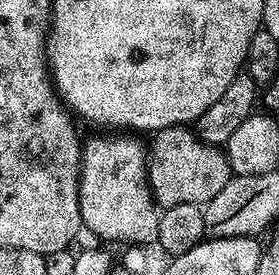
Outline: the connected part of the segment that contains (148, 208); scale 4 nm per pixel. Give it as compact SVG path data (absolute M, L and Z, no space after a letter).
M132 136L109 137L105 141L86 142L81 153L81 174L79 179L79 206L84 226L92 229L99 237L107 241L125 241L142 246L150 246L153 238L159 234L159 214L151 188L147 184L148 154L133 141Z

